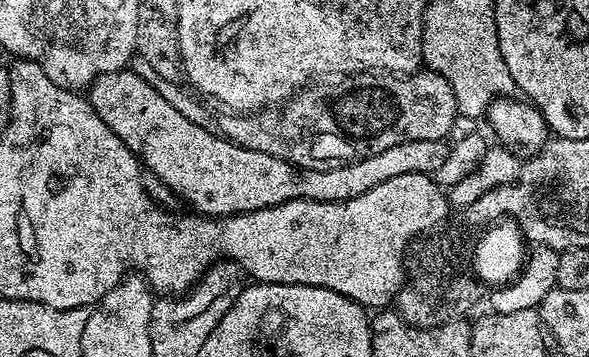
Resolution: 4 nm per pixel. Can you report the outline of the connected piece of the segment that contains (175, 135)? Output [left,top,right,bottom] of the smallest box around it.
[87,69,450,217]

